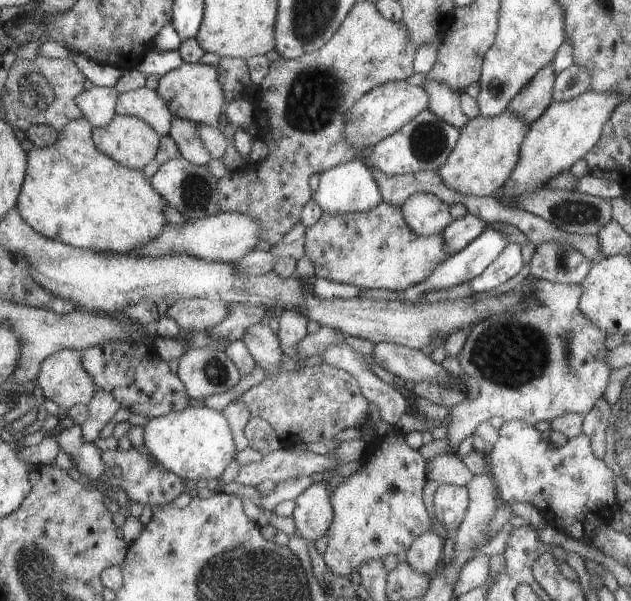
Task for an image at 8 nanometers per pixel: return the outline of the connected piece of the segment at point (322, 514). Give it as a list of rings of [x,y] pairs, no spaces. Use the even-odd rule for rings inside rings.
[[[325,481],[312,483],[295,498],[295,509],[292,519],[295,521],[295,532],[307,541],[316,542],[326,535],[332,522],[332,505],[326,492]]]

